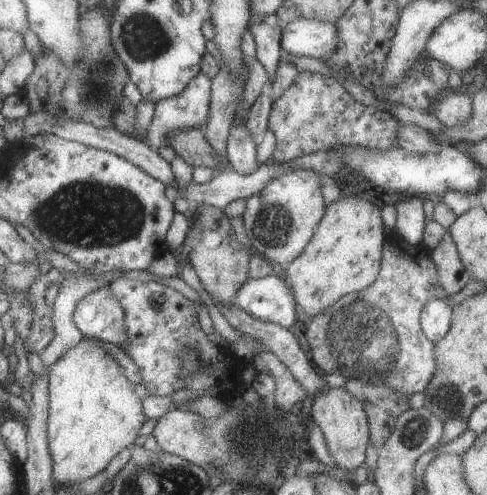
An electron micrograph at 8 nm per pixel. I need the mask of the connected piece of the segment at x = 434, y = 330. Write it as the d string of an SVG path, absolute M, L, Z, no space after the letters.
M433 296L423 307L420 323L425 336L437 344L451 328L452 306L447 299Z

